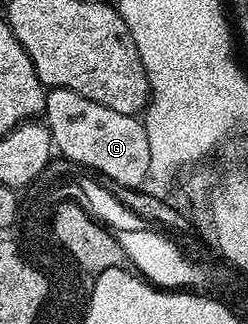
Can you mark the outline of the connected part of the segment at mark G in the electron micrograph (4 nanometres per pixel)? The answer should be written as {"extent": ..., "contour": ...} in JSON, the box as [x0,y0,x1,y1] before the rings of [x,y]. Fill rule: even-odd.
{"extent":[42,88,150,188],"contour":[[[54,88],[45,95],[42,116],[52,135],[55,151],[63,159],[73,165],[81,164],[84,170],[106,174],[106,178],[114,178],[114,182],[118,182],[122,186],[139,188],[148,180],[150,142],[146,142],[143,119],[127,116],[126,114],[118,114],[118,110],[110,110],[110,106],[102,106],[90,98],[82,98],[82,94],[78,94],[69,88]]]}

